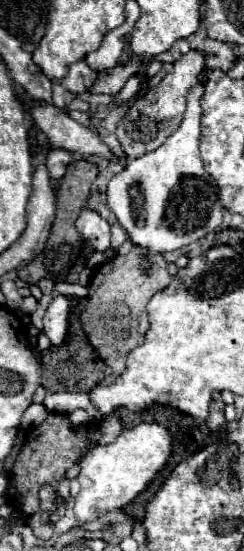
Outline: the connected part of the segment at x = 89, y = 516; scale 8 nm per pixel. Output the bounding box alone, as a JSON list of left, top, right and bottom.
[74,423,172,523]

